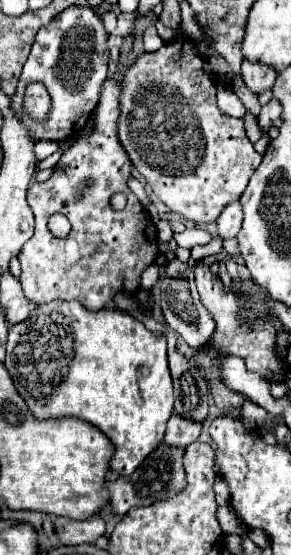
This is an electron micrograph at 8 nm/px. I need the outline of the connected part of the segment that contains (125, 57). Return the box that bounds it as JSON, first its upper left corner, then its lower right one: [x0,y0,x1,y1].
[19,34,159,312]

